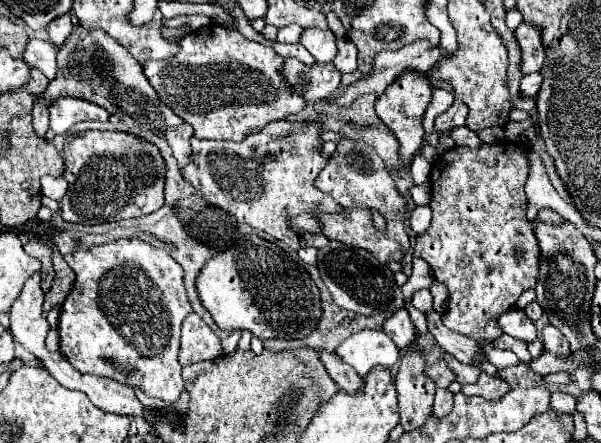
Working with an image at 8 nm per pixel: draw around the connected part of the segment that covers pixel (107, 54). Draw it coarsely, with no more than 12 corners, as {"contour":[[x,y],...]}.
{"contour":[[73,25],[59,73],[33,105],[39,139],[47,103],[103,105],[127,127],[183,123],[111,35]]}

